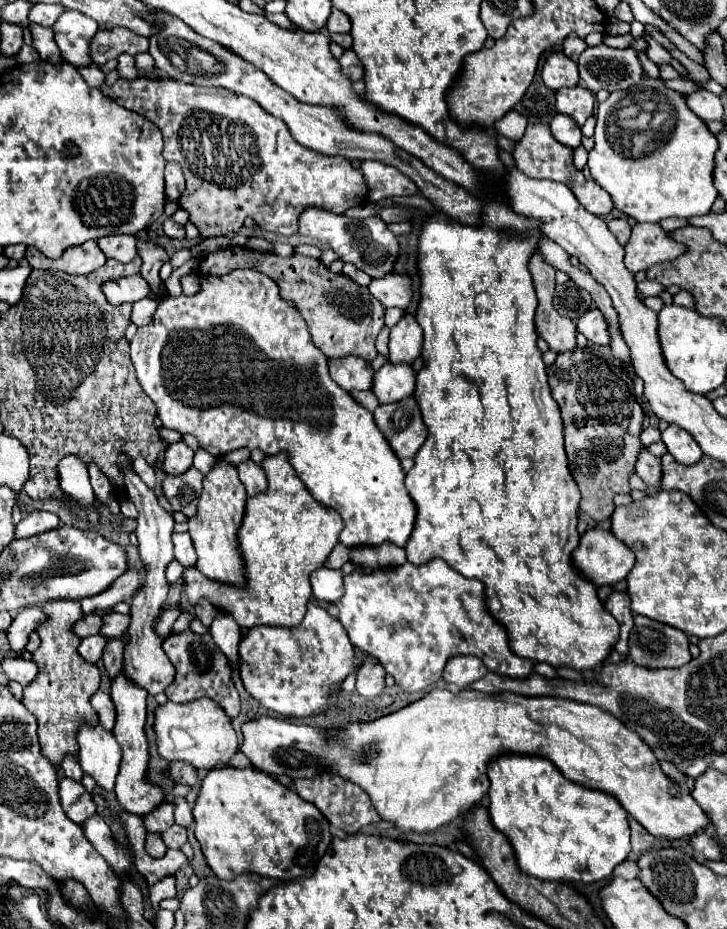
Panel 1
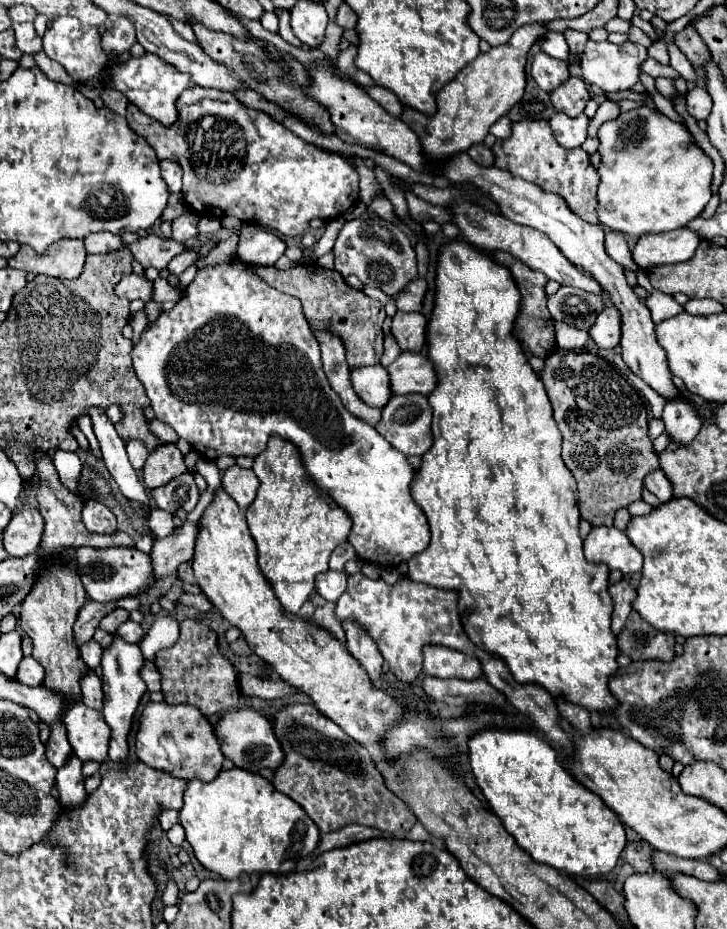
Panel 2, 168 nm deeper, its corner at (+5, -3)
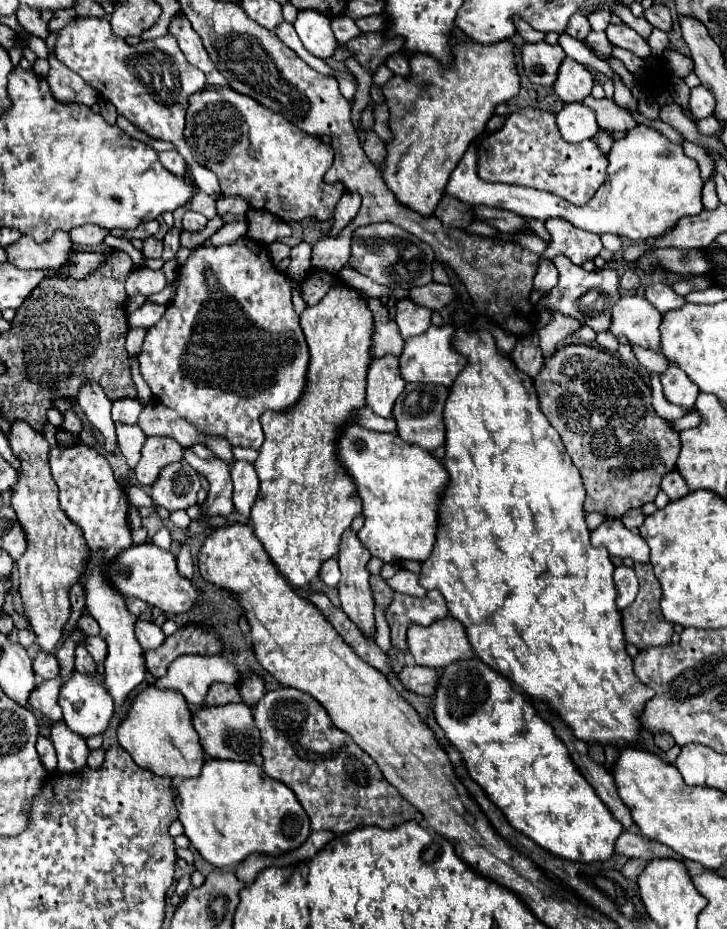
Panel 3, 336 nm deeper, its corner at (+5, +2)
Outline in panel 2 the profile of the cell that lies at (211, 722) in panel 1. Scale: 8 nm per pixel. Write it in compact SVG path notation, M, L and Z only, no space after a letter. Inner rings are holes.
M149 702L141 714L135 752L143 764L155 770L165 770L179 778L201 778L209 782L223 768L225 754L213 724L195 706L169 706Z

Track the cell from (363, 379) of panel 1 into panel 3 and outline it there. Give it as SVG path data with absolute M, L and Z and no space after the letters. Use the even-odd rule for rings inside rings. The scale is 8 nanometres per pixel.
M395 355L375 359L367 373L367 405L379 417L393 419L393 405L403 387L405 381L399 373L399 359Z

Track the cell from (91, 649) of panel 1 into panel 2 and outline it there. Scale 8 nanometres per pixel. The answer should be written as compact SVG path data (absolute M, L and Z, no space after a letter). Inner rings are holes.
M89 640L89 642L85 642L85 644L81 646L81 658L83 658L83 662L85 662L91 670L99 668L101 654L103 654L103 648L101 648L95 640Z

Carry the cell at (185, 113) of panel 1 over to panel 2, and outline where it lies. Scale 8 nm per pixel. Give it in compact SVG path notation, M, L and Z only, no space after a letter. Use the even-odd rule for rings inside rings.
M193 86L177 100L177 110L179 120L173 126L163 126L133 104L127 106L125 118L137 134L147 138L159 160L171 158L183 168L183 198L187 208L197 214L215 218L237 216L241 222L293 238L305 234L313 218L337 218L359 202L359 176L347 156L303 142L265 112L241 104L233 94Z

